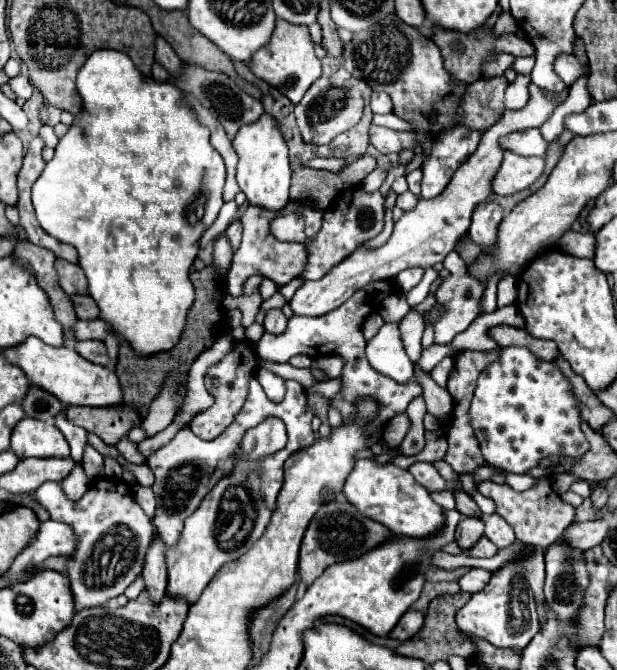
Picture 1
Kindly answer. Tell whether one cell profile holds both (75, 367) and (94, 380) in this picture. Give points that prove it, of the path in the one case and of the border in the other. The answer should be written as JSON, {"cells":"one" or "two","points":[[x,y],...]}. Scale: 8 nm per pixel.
{"cells":"one","points":[[84,377]]}

